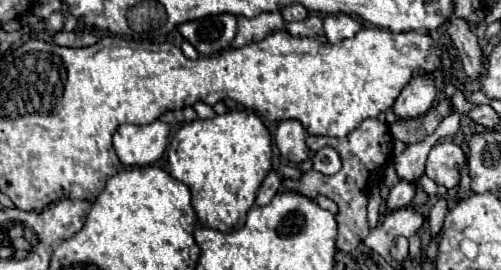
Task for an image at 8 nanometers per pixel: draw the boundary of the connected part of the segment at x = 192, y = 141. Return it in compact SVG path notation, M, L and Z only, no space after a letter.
M247 109L229 111L213 119L195 119L191 123L181 125L181 129L171 139L167 151L167 165L169 165L169 175L189 187L191 205L199 217L199 223L203 227L229 233L231 225L233 229L239 229L243 225L247 211L255 203L255 195L261 181L271 171L271 135L263 125L263 121L253 111Z

